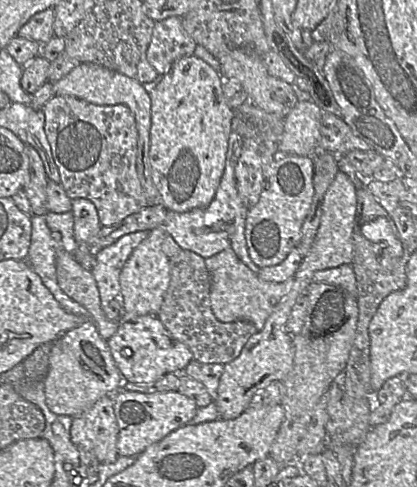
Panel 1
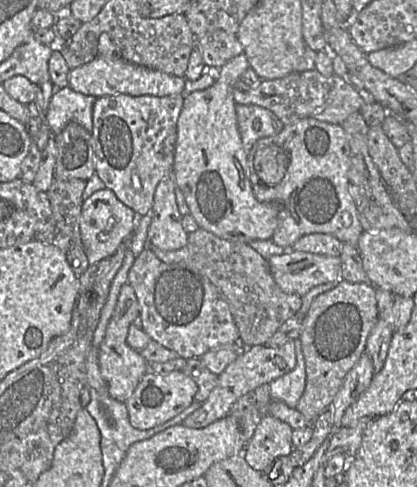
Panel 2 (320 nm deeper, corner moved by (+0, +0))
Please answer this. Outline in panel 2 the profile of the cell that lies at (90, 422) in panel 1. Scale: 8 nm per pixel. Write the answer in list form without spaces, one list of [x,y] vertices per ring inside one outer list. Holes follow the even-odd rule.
[[[122,285],[112,316],[106,328],[104,339],[99,346],[100,374],[106,384],[108,394],[121,402],[126,402],[146,373],[147,361],[140,351],[131,348],[126,339],[130,325],[139,316],[140,307],[133,287]]]

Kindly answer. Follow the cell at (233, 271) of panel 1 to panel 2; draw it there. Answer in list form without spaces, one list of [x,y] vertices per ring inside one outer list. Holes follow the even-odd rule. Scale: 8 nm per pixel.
[[[287,250],[267,262],[276,284],[288,294],[303,297],[315,286],[341,280],[339,256]]]

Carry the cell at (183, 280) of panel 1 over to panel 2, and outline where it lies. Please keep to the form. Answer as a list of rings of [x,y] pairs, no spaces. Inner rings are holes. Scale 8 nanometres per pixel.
[[[199,227],[188,234],[188,242],[181,249],[165,251],[149,244],[147,248],[162,262],[185,263],[209,279],[227,301],[239,332],[239,343],[246,348],[264,345],[302,306],[302,297],[283,292],[276,284],[267,260],[245,242],[229,241]]]

